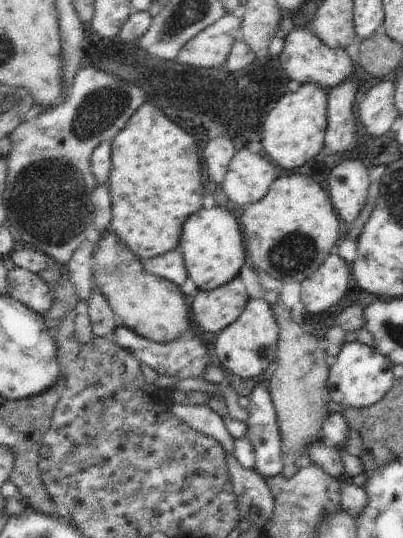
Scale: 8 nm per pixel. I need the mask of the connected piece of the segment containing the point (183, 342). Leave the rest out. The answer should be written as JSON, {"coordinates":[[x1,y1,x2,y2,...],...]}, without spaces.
{"coordinates":[[118,325,114,328,112,336,110,337,116,345,128,350,140,363,147,363,156,369,159,375,174,375,180,378,198,378,204,373,205,367,214,359,208,357,207,348,200,342,198,337,181,337,174,340,172,343,161,344,149,340,148,338,138,335,129,327]]}

